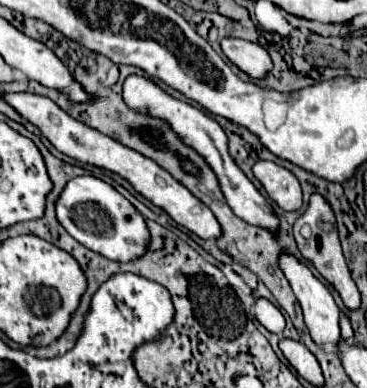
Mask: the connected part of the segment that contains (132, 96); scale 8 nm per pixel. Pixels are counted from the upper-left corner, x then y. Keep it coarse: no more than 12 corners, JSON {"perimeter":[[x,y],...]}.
{"perimeter":[[128,75],[124,103],[166,121],[218,177],[234,215],[278,233],[272,205],[202,109]]}

